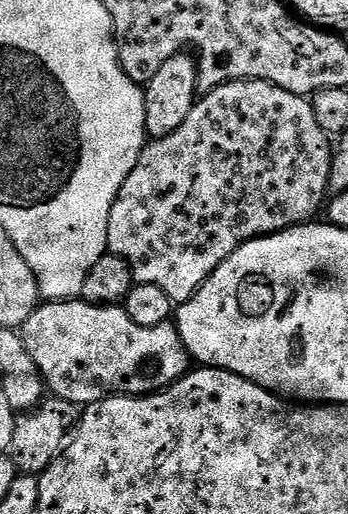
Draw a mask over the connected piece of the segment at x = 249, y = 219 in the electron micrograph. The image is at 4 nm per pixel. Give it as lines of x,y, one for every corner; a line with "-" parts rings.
239,79
236,83
226,83
222,87
217,87
215,91
207,91
195,102
192,113
184,117
184,125
168,137
147,142
146,147
140,153
136,161
136,169
128,173
128,181
120,189
116,201
112,205
112,213
108,221
108,251
111,255
124,257
134,274
135,283
144,285
156,285
168,293
168,297
175,305
188,302
192,296
220,269
224,261
240,245
244,245
253,239
261,239
264,235
274,235
278,231
286,231
289,227
300,227
304,223
309,223
315,218
314,215
323,210
330,191
330,170
332,169
332,139
320,129
316,121
313,102
305,95
288,93
288,89
280,89
271,83
256,81
255,79

